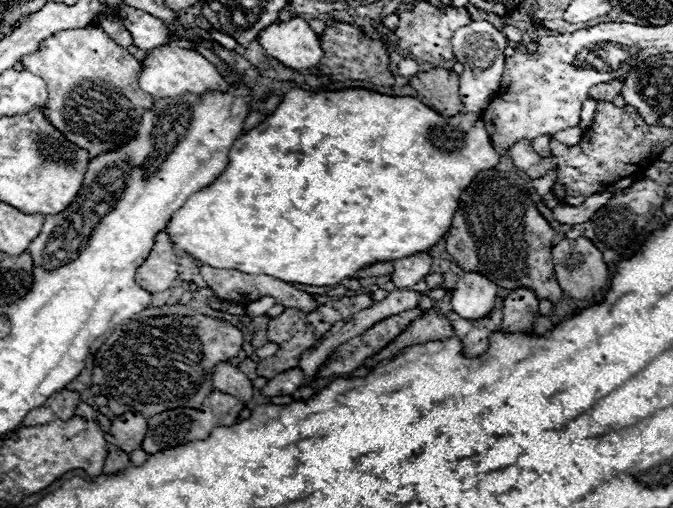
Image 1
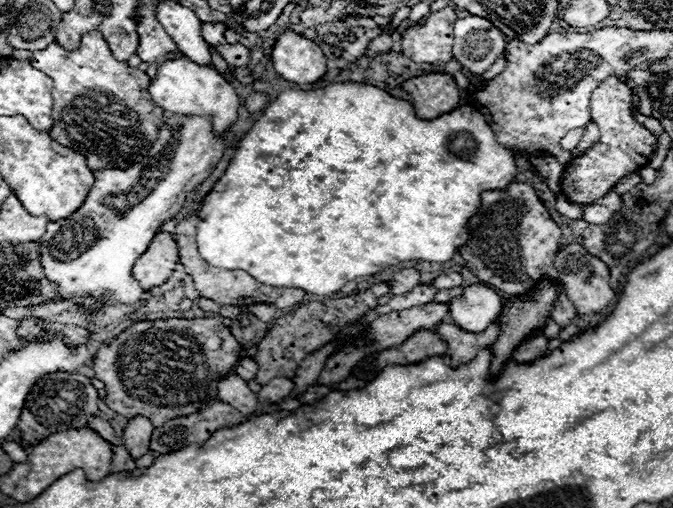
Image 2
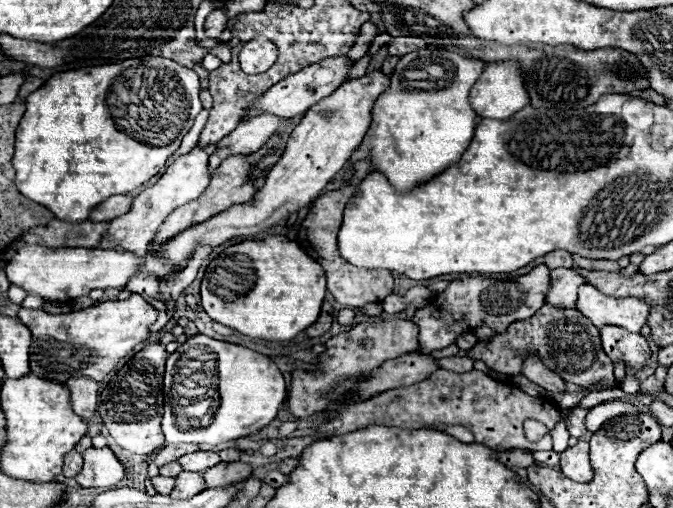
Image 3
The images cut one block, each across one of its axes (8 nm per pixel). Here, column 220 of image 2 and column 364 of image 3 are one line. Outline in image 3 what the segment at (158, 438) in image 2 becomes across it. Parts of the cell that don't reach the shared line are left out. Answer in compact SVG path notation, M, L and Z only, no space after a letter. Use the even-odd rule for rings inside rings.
M436 370L426 380L414 386L394 388L390 392L382 392L366 402L352 404L340 412L338 418L320 424L318 432L328 436L340 436L354 430L362 430L370 424L376 426L396 426L396 428L440 428L462 424L472 430L478 444L484 444L492 450L552 450L552 436L550 432L562 420L562 410L550 406L542 398L528 396L516 386L502 384L486 376L484 372L472 370L464 374L452 374L446 370ZM538 420L548 428L548 434L538 440L530 442L524 436L524 422Z

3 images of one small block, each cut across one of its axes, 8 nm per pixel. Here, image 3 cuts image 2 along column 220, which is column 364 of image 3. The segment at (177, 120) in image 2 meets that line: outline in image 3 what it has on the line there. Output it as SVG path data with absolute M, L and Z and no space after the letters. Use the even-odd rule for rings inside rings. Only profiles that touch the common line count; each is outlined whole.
M426 48L418 52L410 52L400 58L398 66L394 68L390 76L390 88L380 94L372 108L372 124L362 140L362 146L352 154L352 160L358 162L360 158L366 158L366 148L370 150L372 168L382 170L390 184L398 192L406 192L424 180L436 176L450 164L456 164L462 156L462 152L472 142L474 130L476 130L476 112L470 106L470 88L484 72L486 62L478 58L464 58L456 52L448 52L442 48Z

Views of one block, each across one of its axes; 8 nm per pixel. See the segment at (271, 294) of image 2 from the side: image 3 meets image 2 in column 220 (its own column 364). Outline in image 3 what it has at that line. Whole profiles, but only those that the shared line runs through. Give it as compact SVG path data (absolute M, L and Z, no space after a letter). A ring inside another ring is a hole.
M346 184L334 192L326 192L322 194L314 206L310 208L306 220L300 224L300 232L298 232L298 244L314 258L318 260L328 276L328 292L334 296L336 302L348 306L348 308L362 308L364 304L382 302L388 294L392 294L394 290L394 278L388 270L366 270L366 268L356 268L352 264L348 264L346 260L342 260L338 246L336 246L336 236L338 236L338 228L342 224L342 212L348 204L348 200L354 196L356 186Z

